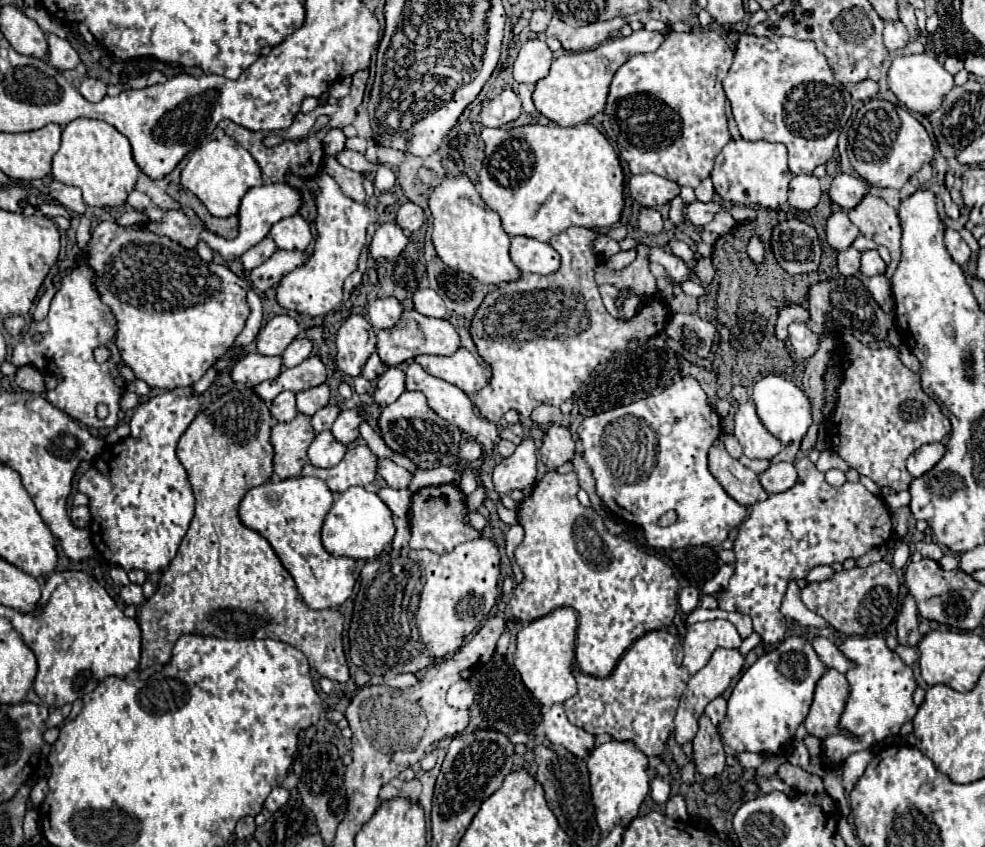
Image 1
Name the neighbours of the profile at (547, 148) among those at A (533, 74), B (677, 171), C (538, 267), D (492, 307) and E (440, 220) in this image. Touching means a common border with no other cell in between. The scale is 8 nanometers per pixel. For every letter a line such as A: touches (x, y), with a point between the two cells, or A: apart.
A: apart
B: touches (612, 145)
C: touches (530, 237)
D: touches (571, 227)
E: touches (491, 209)

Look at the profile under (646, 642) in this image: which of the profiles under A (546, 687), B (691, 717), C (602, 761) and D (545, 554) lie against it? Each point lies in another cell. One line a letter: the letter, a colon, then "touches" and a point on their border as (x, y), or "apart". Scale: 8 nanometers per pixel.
A: touches (576, 685)
B: touches (679, 703)
C: touches (635, 744)
D: touches (621, 657)

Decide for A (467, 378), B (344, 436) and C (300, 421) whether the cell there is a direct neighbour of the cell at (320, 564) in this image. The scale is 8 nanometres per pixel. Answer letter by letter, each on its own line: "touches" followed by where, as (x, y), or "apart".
A: apart
B: apart
C: touches (286, 478)

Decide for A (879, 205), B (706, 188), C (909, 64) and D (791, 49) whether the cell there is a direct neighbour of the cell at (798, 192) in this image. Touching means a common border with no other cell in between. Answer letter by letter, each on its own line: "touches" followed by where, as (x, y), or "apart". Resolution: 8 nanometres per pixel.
A: apart
B: apart
C: apart
D: touches (803, 174)

